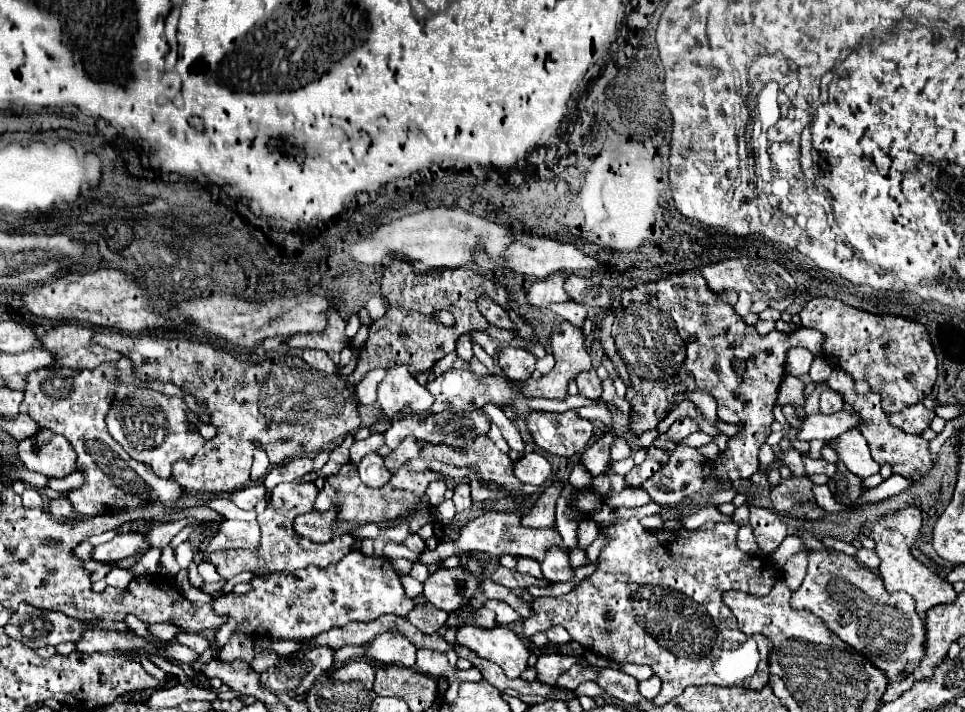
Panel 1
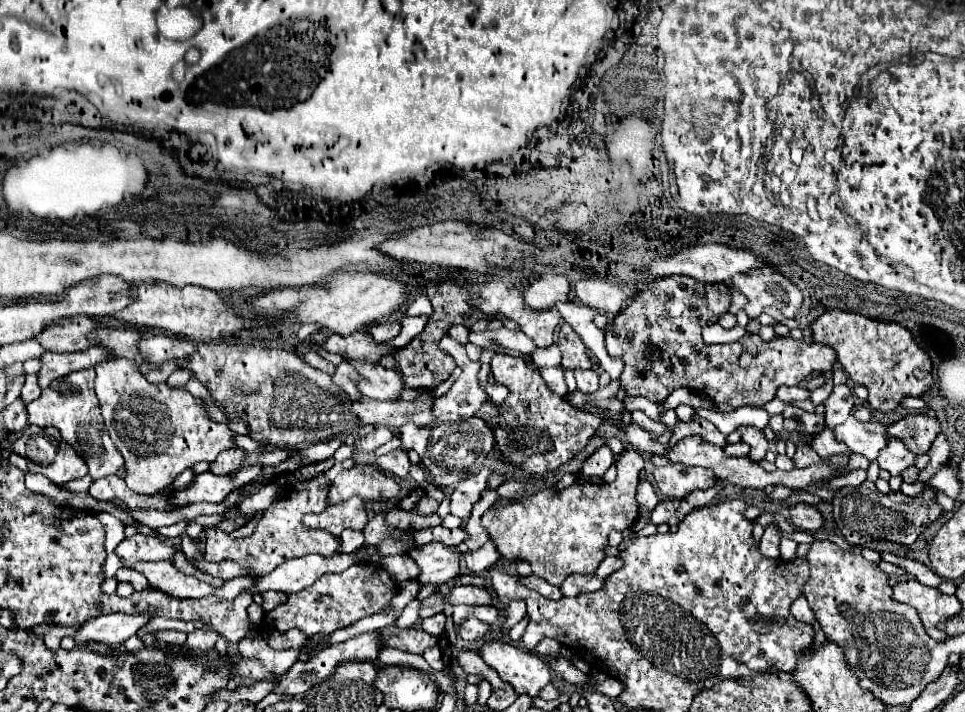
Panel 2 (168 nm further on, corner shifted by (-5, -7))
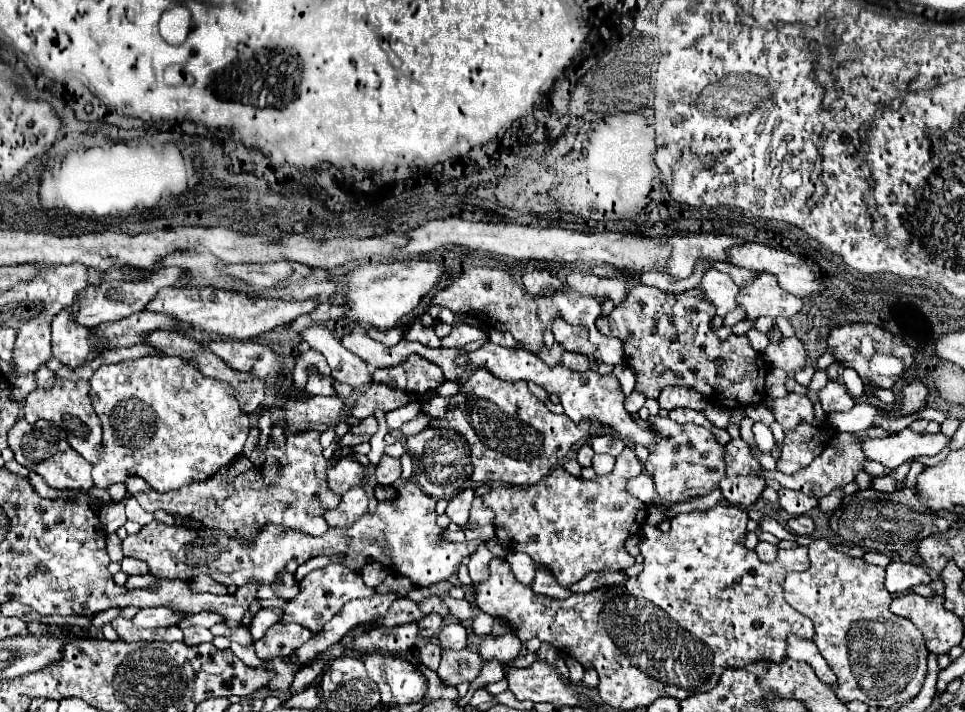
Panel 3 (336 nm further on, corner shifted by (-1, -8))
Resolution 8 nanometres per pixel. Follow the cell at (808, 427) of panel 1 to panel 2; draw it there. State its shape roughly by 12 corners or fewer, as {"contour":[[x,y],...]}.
{"contour":[[853,416],[835,428],[851,452],[875,460],[891,436],[881,422]]}

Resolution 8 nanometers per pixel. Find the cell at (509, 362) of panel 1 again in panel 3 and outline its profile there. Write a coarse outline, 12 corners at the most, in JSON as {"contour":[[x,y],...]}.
{"contour":[[479,367],[433,427],[471,445],[471,479],[535,485],[587,435],[527,381]]}

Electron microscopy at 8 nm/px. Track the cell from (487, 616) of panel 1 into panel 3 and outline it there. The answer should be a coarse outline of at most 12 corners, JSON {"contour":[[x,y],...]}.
{"contour":[[447,623],[439,633],[443,649],[465,649],[469,631]]}

